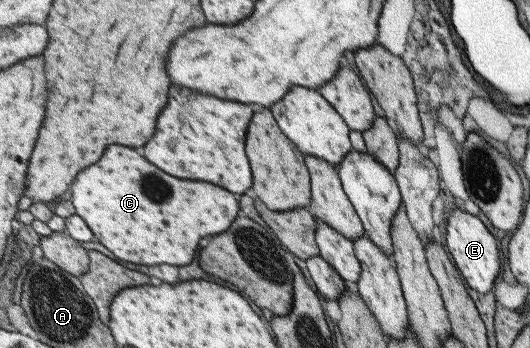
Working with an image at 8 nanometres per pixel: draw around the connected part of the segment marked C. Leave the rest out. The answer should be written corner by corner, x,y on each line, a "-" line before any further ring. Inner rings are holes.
121,144
109,148
105,156
89,166
73,184
71,201
77,208
77,214
82,216
99,242
115,252
117,258
155,266
155,264
173,264
173,266
187,266
195,260
199,252
199,242
205,236
215,236
231,228
235,218
239,216
239,200
233,192
199,180
179,180
169,176
155,164
151,164
145,156
135,152
133,148
125,148

